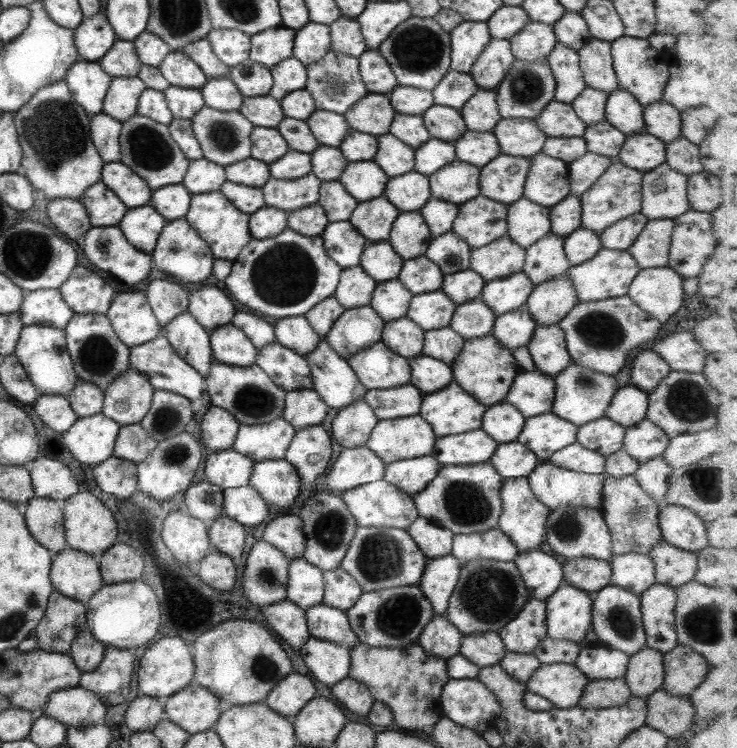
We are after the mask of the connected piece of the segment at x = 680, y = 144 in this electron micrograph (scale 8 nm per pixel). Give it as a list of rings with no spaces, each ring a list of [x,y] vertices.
[[[682,137],[666,145],[665,163],[685,176],[697,174],[704,169],[700,162],[698,146]]]

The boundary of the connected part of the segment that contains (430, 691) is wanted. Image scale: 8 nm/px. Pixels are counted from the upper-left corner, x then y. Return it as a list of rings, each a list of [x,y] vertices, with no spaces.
[[[357,643],[349,648],[350,667],[348,677],[369,689],[374,701],[389,707],[393,723],[405,730],[432,727],[443,716],[439,697],[447,676],[446,659],[426,652],[417,644],[406,647],[369,647]]]

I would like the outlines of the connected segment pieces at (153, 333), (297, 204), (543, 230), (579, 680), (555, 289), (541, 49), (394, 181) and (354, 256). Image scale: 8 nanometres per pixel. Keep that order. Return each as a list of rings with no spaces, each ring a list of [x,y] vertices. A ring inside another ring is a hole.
[[[121,292],[113,297],[104,315],[125,347],[140,346],[162,333],[145,294]]]
[[[309,173],[301,178],[277,180],[269,177],[262,190],[265,207],[286,213],[315,204],[319,198],[320,180]]]
[[[521,197],[506,208],[506,235],[521,248],[526,249],[550,232],[550,207],[533,204]]]
[[[540,664],[529,677],[525,688],[547,699],[552,707],[566,709],[578,706],[587,683],[587,677],[574,664]]]
[[[567,273],[535,285],[523,306],[536,326],[558,324],[578,303]]]
[[[529,21],[509,40],[510,53],[521,61],[535,62],[549,55],[556,45],[552,25]]]
[[[415,170],[388,177],[383,197],[398,212],[418,211],[431,198],[427,177]]]
[[[349,221],[328,222],[320,237],[327,256],[342,269],[357,266],[368,243]]]

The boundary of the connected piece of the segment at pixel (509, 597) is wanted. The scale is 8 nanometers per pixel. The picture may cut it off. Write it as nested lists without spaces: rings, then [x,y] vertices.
[[[477,559],[462,564],[459,578],[449,597],[444,616],[463,635],[497,633],[528,602],[525,588],[513,562]]]

